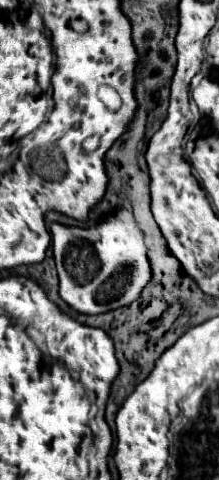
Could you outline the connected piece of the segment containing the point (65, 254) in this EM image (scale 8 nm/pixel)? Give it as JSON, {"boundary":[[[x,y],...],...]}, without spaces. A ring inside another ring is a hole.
{"boundary":[[[129,210],[109,214],[91,228],[51,224],[49,232],[59,274],[59,296],[79,314],[101,314],[127,306],[151,278],[143,232]]]}

